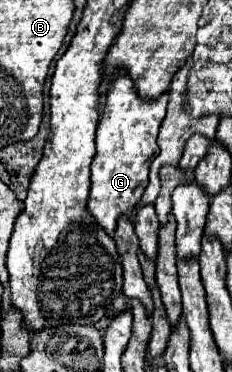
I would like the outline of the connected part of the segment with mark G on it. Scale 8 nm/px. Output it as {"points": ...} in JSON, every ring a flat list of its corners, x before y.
{"points":[[123,72,113,78,113,84,107,90,103,116,97,124,97,152,91,162,91,192,87,210,111,238,119,216,131,212,139,204,149,184,149,166,159,154,157,132,163,122,165,108,167,94,157,100,141,100,131,78]]}

